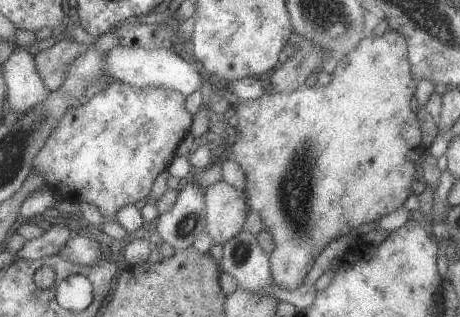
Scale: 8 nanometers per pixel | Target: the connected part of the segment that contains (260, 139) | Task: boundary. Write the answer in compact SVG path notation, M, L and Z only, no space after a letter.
M394 29L386 30L382 36L369 36L362 38L356 50L348 53L348 56L342 56L338 60L338 66L334 69L332 81L326 86L318 84L314 86L302 85L294 92L280 92L280 94L262 95L256 99L242 99L237 101L236 117L232 121L238 130L238 140L234 144L225 144L223 157L228 160L235 160L238 166L242 168L246 176L246 189L244 194L247 196L249 212L258 212L262 218L264 230L272 234L274 240L274 250L269 253L270 264L272 268L273 280L283 289L297 289L303 282L304 278L312 268L314 262L322 250L336 238L346 236L364 224L375 223L388 214L396 211L403 206L408 196L413 194L411 184L416 173L416 162L428 152L426 145L422 142L422 130L418 116L412 110L410 100L416 92L417 81L412 76L412 64L408 58L408 44L404 36Z

